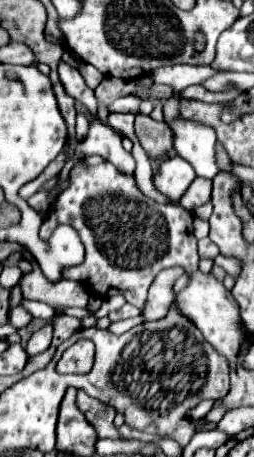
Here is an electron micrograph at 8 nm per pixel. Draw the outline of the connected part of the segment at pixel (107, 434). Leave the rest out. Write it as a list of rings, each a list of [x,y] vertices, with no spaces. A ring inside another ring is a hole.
[[[77,390],[77,408],[95,426],[99,438],[121,438],[119,428],[113,424],[113,418],[115,418],[113,406],[101,404],[101,400],[93,400],[85,392]]]

